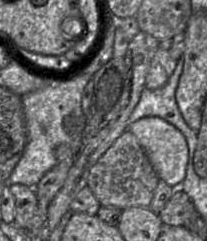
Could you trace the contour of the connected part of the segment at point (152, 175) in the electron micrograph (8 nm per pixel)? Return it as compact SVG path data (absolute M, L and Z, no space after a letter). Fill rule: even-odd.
M127 129L92 166L87 186L101 206L122 211L130 207L149 208L159 180L137 139Z

